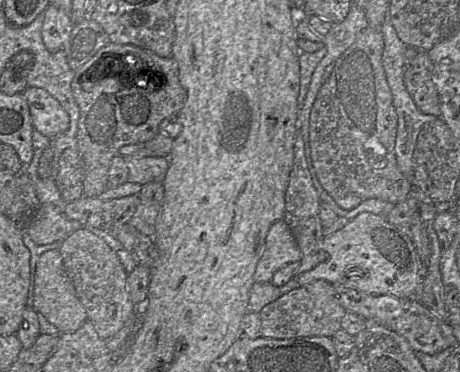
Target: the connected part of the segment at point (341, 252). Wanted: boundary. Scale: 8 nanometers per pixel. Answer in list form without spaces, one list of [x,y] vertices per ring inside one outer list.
[[[363,212],[343,228],[324,237],[321,249],[328,253],[328,259],[299,275],[297,281],[300,287],[324,280],[334,286],[355,289],[365,294],[391,295],[419,301],[422,260],[409,236],[409,226],[397,227],[381,215]]]

